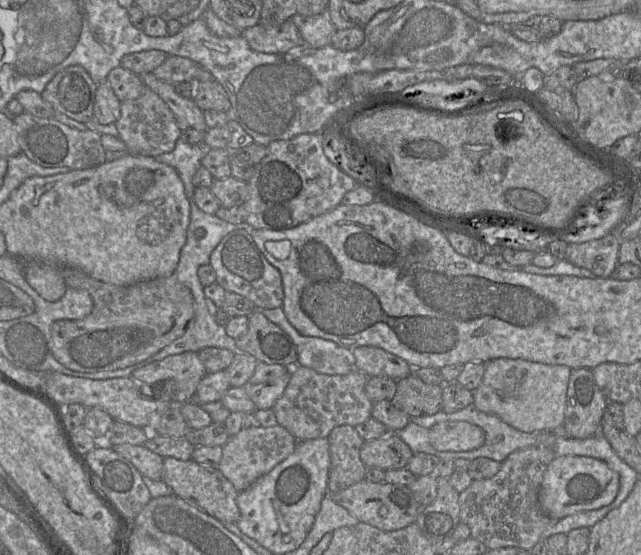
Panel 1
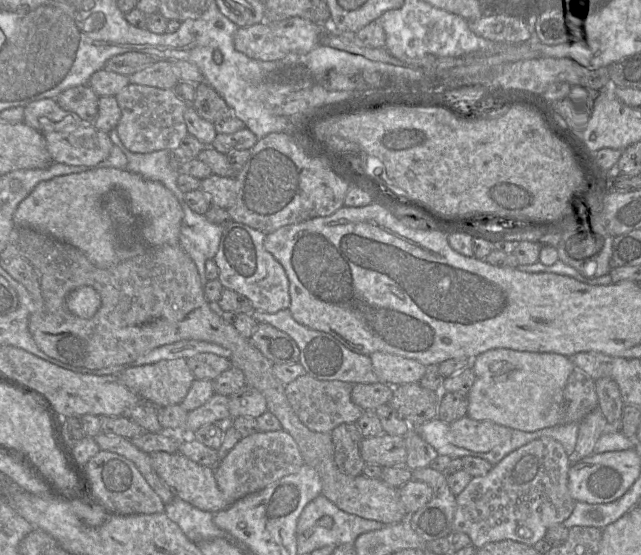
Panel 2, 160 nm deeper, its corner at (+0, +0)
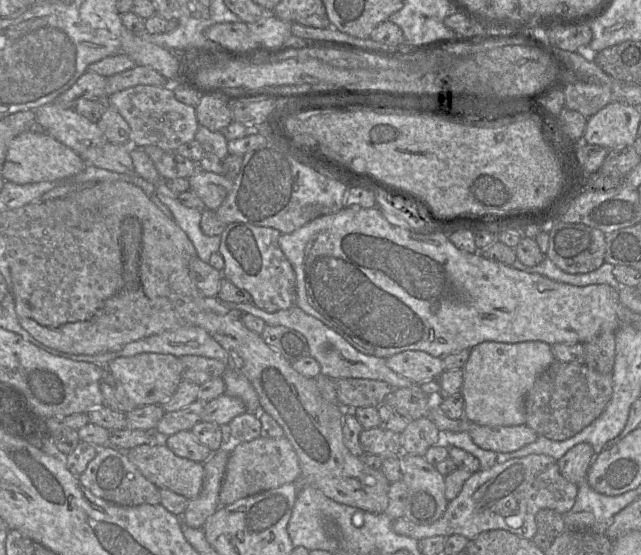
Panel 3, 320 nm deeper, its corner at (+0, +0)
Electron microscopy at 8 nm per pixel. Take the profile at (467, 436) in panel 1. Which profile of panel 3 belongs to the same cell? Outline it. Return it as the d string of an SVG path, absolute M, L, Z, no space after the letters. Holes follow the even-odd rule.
M470 423L468 431L472 441L483 450L513 452L531 444L539 435L527 425L483 426Z

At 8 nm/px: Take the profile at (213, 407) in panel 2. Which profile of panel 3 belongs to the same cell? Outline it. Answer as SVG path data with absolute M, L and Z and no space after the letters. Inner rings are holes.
M196 400L183 409L165 412L157 423L155 432L159 437L167 438L181 430L191 430L196 423L200 422L204 405L205 402Z

